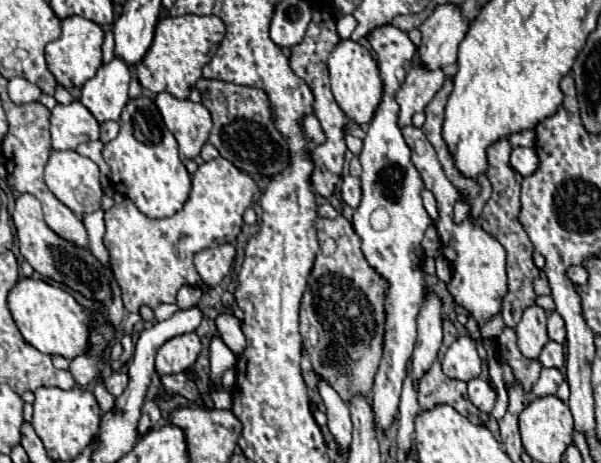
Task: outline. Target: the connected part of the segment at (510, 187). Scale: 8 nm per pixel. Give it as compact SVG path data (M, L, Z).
M497 139L495 143L491 143L491 147L487 147L487 171L485 175L489 177L491 185L493 185L493 195L489 199L489 203L485 203L481 219L483 219L483 227L485 231L489 231L491 235L497 237L497 241L505 247L507 251L507 275L509 275L509 291L503 297L503 305L501 305L501 313L503 313L503 321L505 323L519 323L525 307L535 303L535 291L533 291L533 279L539 277L539 269L535 267L531 253L533 253L533 243L529 241L525 229L521 227L521 223L517 221L519 215L519 189L521 189L521 175L511 167L509 163L509 153L511 153L511 145L507 139Z

